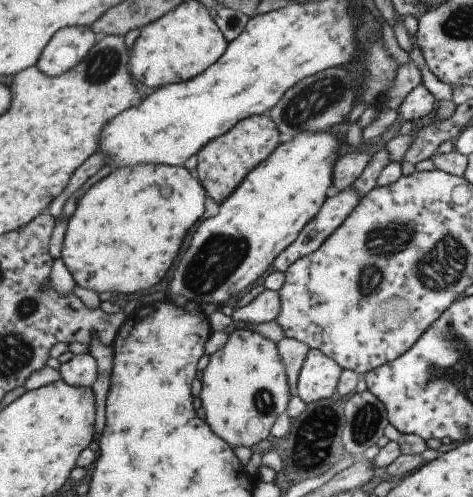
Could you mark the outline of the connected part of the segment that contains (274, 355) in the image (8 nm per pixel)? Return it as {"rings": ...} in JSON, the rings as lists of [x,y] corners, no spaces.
{"rings":[[[246,322],[245,328],[234,330],[230,334],[226,346],[210,355],[210,362],[203,370],[202,387],[200,391],[201,407],[204,409],[206,420],[218,436],[221,436],[230,446],[236,448],[248,447],[256,449],[256,444],[270,436],[274,420],[284,412],[288,402],[288,382],[284,378],[284,364],[278,356],[276,344],[251,329],[256,322]]]}

